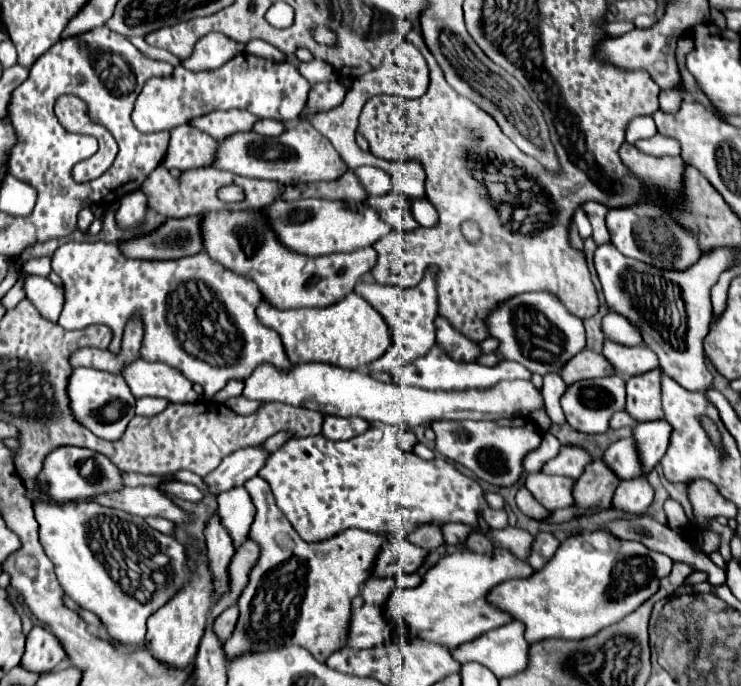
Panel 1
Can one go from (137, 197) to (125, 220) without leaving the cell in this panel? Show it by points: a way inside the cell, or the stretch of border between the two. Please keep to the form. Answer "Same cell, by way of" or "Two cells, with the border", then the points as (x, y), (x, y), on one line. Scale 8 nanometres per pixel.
Same cell, by way of (127, 208)

